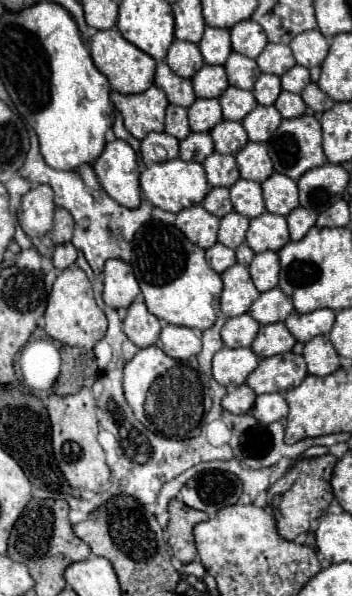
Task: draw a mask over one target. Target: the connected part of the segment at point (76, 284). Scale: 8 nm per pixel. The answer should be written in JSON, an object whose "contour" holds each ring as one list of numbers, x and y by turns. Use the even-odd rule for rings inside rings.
{"contour":[[75,264,65,268,53,282,53,290,49,294,45,310,45,332,67,346,79,346,87,350,91,350,107,332,107,318,95,304,91,282]]}

